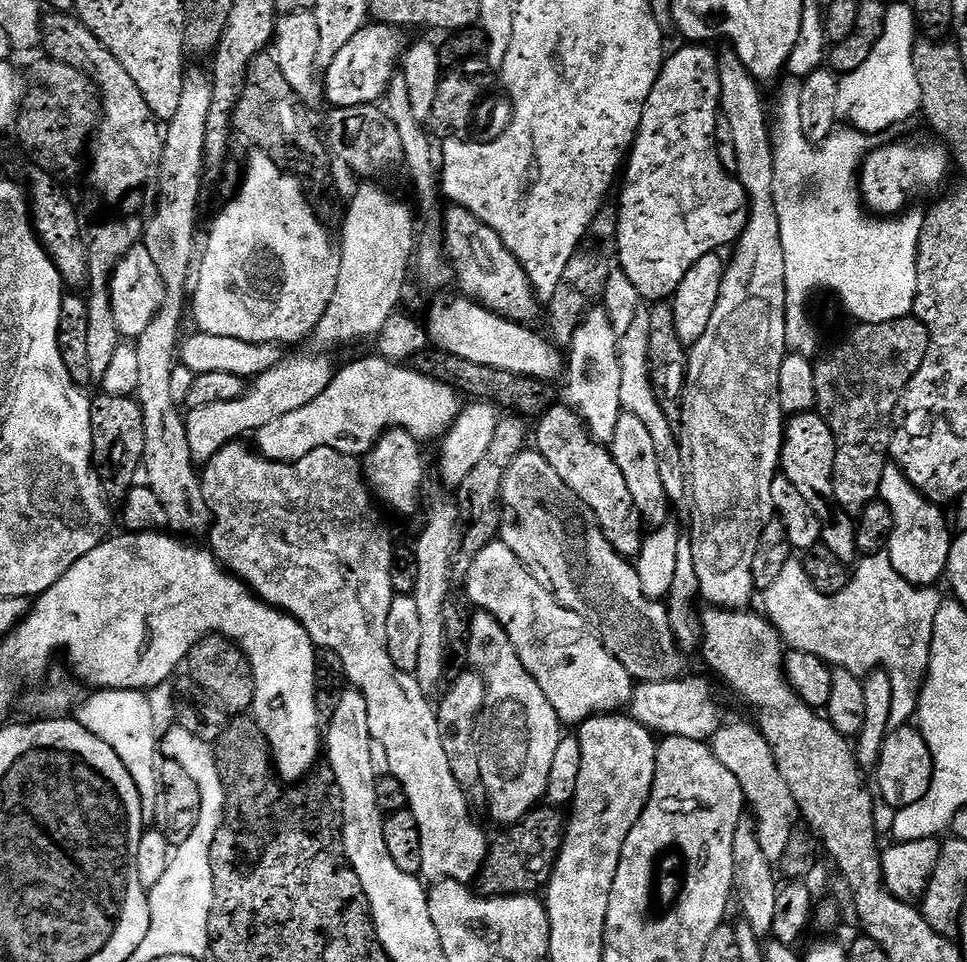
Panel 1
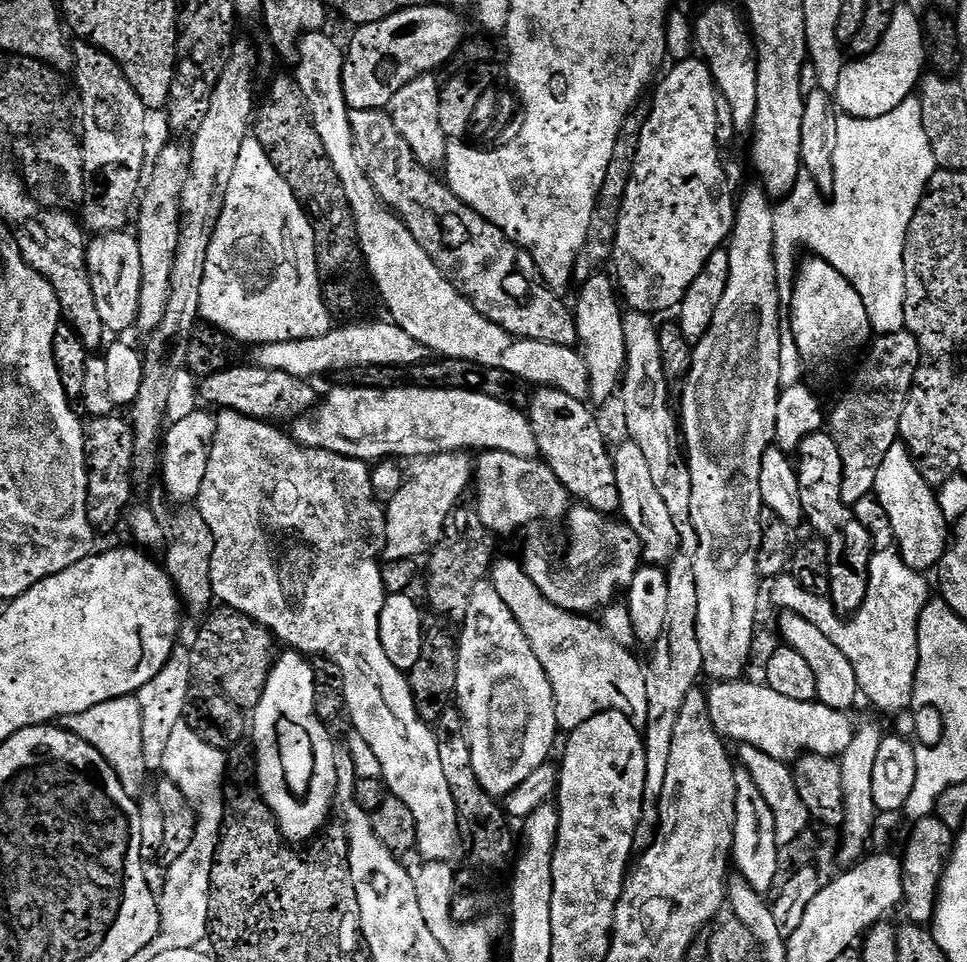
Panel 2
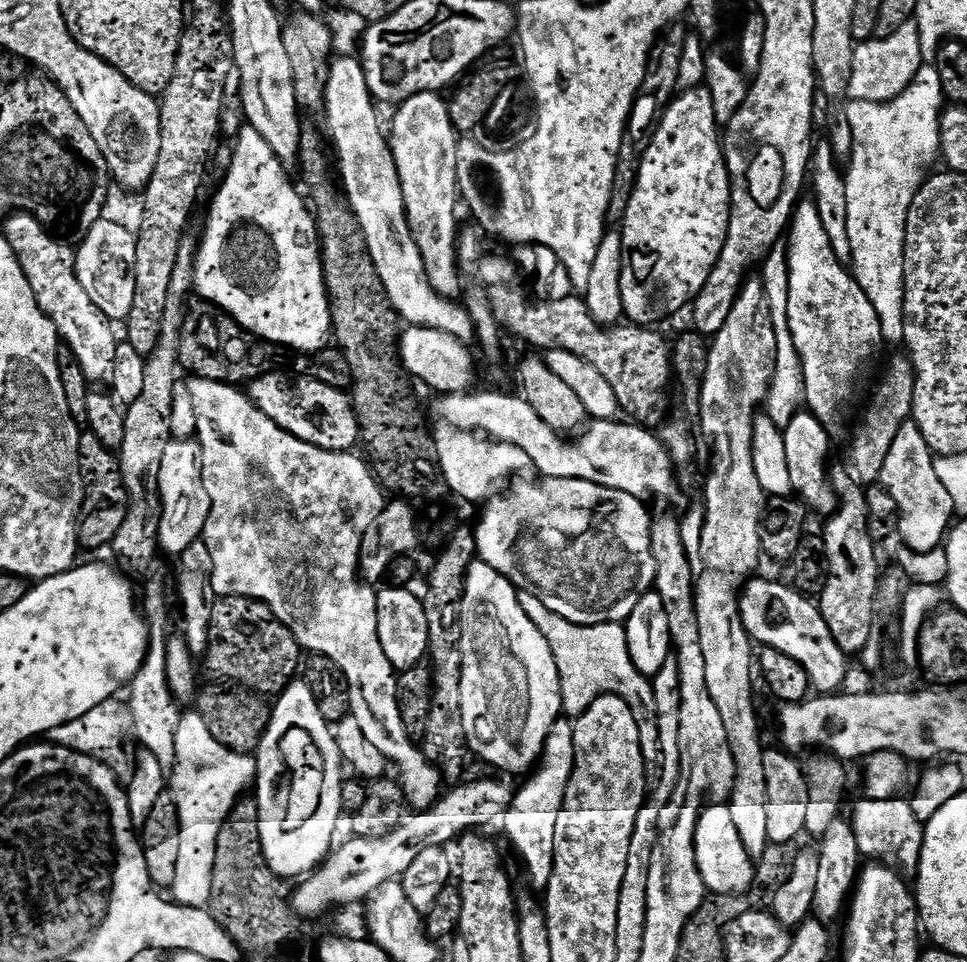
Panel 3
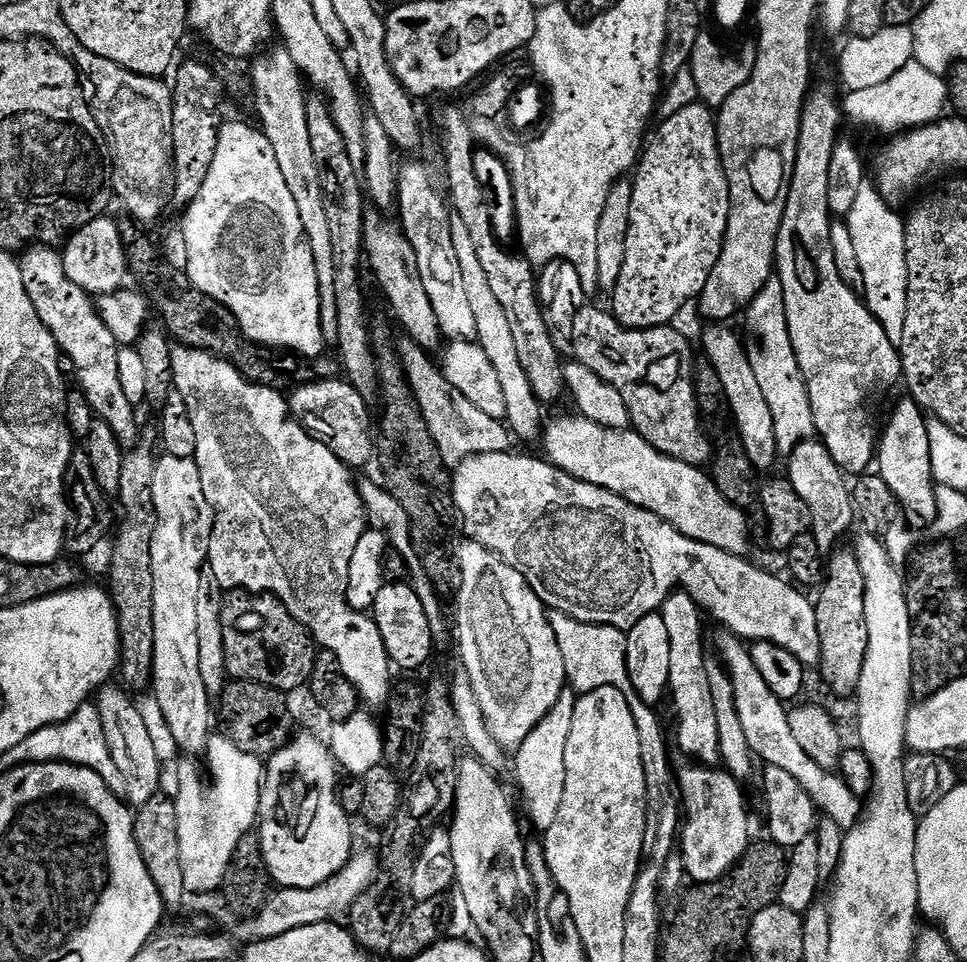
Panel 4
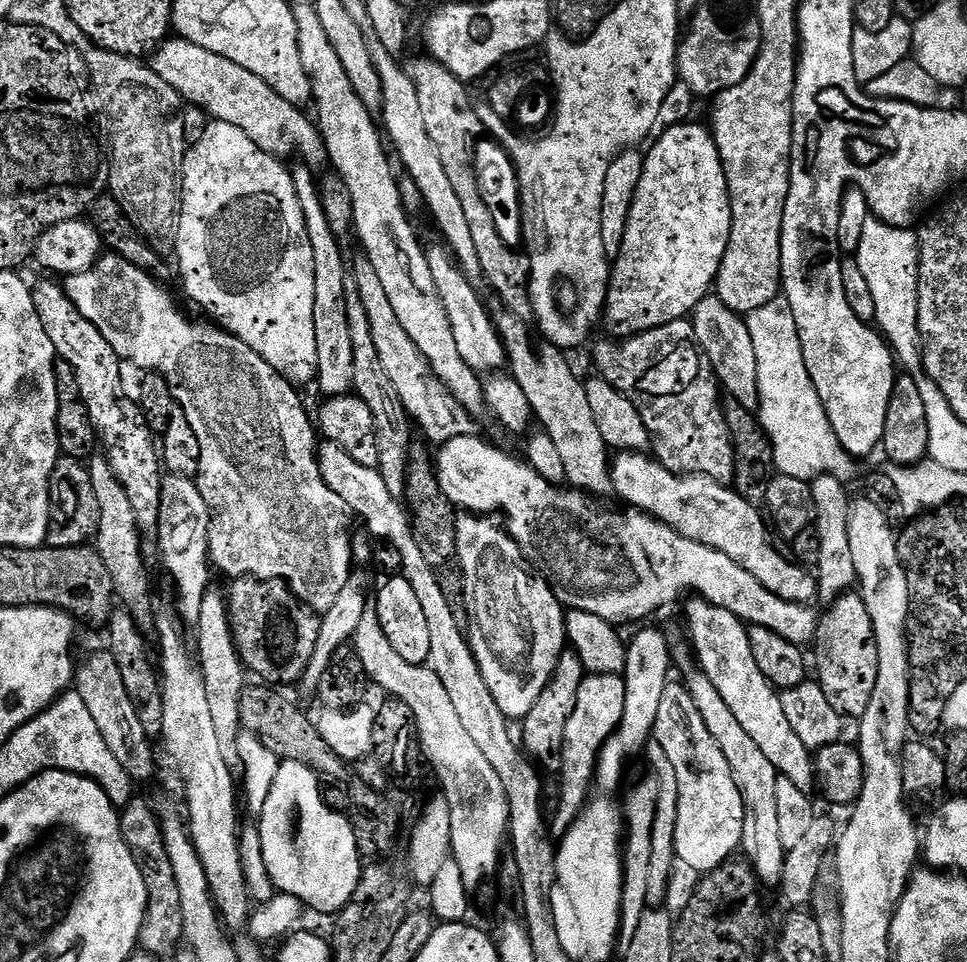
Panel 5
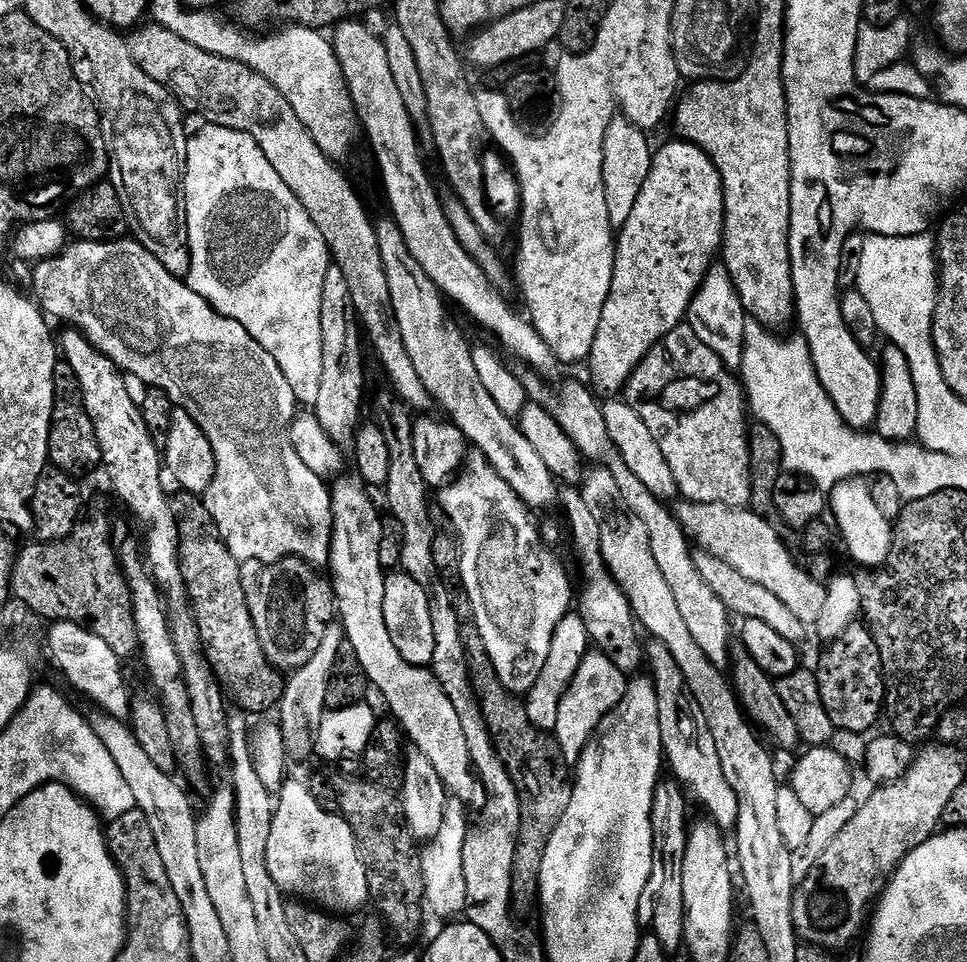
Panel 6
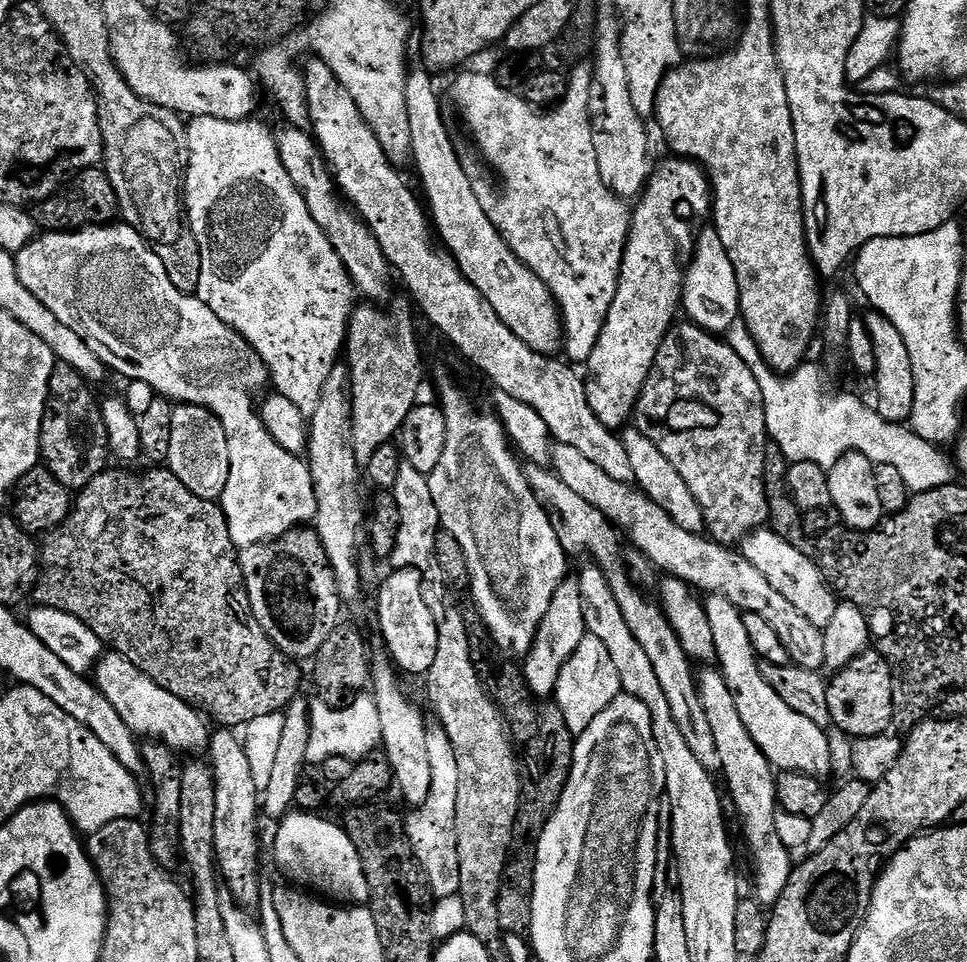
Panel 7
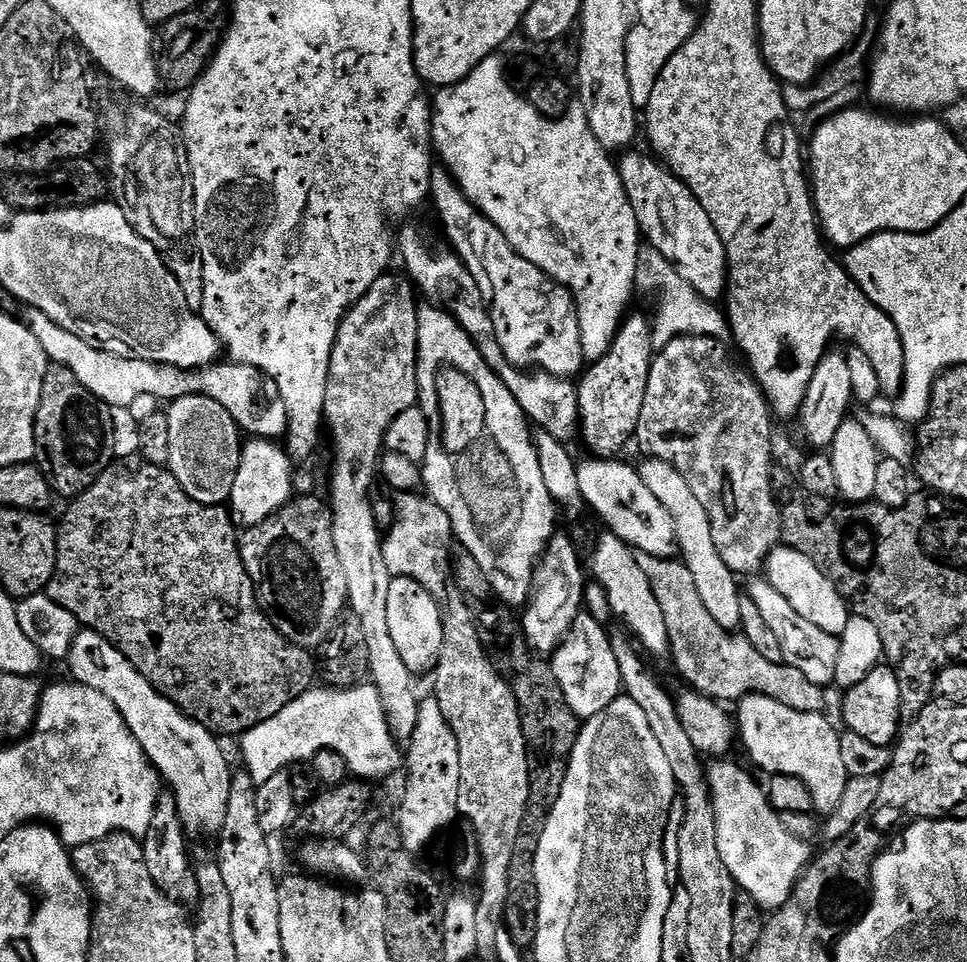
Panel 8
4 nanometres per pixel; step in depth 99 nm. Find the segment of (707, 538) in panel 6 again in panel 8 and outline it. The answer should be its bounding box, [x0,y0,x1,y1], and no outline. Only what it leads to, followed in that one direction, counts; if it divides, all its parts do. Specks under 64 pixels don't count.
[766,546,850,638]

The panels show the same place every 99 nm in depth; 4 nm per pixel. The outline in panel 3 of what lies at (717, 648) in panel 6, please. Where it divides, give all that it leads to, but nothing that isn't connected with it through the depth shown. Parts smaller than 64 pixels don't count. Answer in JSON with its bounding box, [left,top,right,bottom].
[850,798,925,874]

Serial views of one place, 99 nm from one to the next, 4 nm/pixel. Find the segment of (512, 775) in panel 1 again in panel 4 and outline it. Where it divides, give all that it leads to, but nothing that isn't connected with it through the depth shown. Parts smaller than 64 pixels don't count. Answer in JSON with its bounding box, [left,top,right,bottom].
[454,538,566,750]

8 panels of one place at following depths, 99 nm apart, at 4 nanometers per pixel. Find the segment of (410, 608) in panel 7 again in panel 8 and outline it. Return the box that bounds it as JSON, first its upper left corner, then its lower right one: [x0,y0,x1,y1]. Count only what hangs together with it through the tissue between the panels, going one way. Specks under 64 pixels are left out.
[386,576,444,674]

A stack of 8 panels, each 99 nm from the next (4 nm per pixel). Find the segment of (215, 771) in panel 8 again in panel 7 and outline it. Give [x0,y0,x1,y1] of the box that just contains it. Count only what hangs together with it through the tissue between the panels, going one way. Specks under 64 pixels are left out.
[94,650,210,754]

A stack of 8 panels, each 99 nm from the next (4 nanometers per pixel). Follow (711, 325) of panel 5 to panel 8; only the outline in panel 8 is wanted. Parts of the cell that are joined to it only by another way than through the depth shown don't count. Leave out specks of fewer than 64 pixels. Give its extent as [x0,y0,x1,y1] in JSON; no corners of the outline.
[618,151,728,302]

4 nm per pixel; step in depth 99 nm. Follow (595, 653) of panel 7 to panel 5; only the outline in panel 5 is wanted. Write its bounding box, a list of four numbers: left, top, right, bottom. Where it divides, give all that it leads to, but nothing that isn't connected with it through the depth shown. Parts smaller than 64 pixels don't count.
[550,674,626,837]

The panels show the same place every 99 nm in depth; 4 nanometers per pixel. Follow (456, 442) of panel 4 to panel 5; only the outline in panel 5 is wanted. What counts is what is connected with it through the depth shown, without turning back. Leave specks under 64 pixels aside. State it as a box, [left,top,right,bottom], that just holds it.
[350,258,477,446]

